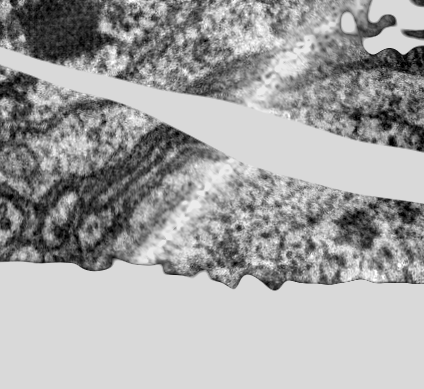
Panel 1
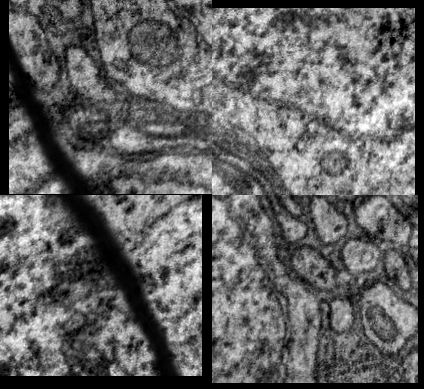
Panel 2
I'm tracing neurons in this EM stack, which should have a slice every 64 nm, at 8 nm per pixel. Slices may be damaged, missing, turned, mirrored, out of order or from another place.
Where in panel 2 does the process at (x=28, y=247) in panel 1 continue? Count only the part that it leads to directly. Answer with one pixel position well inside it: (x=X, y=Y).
(x=359, y=257)

